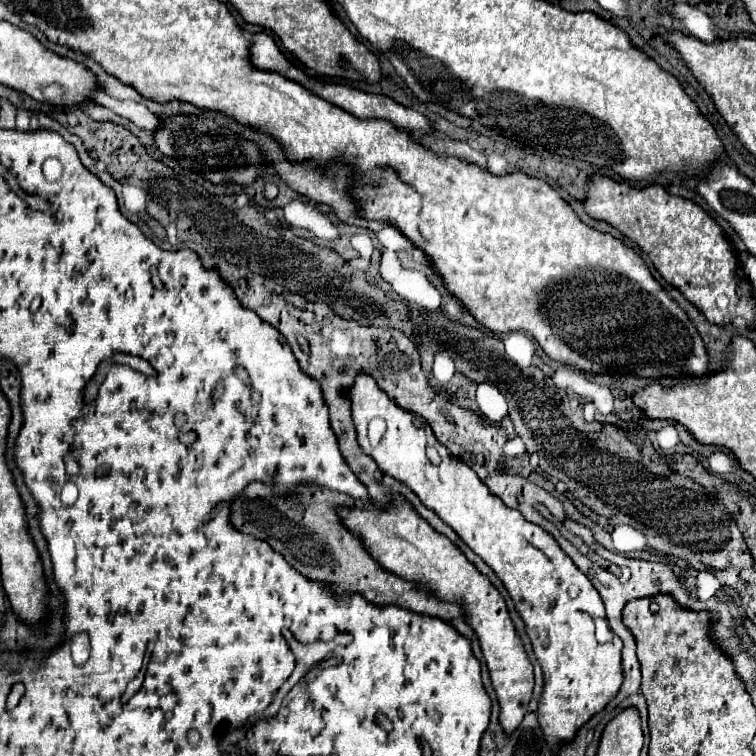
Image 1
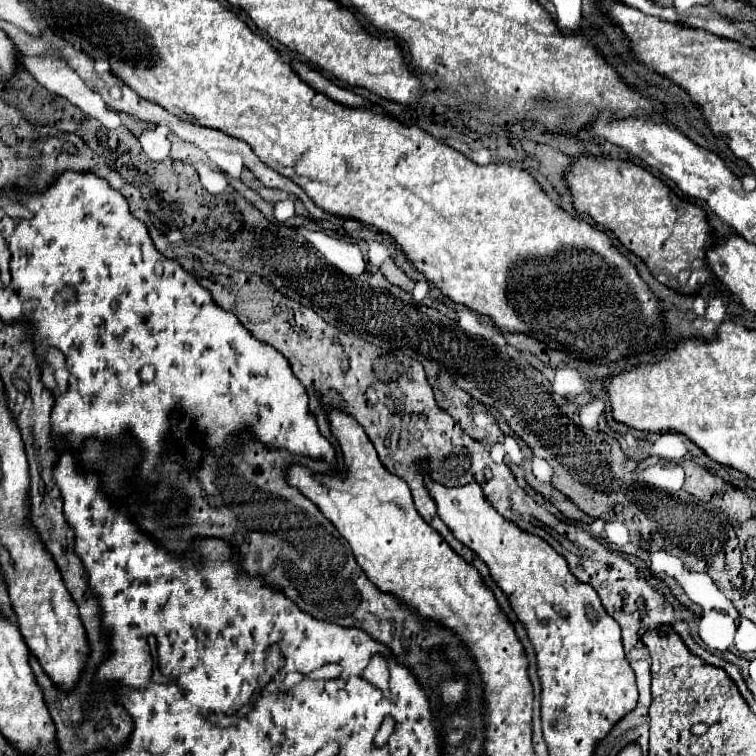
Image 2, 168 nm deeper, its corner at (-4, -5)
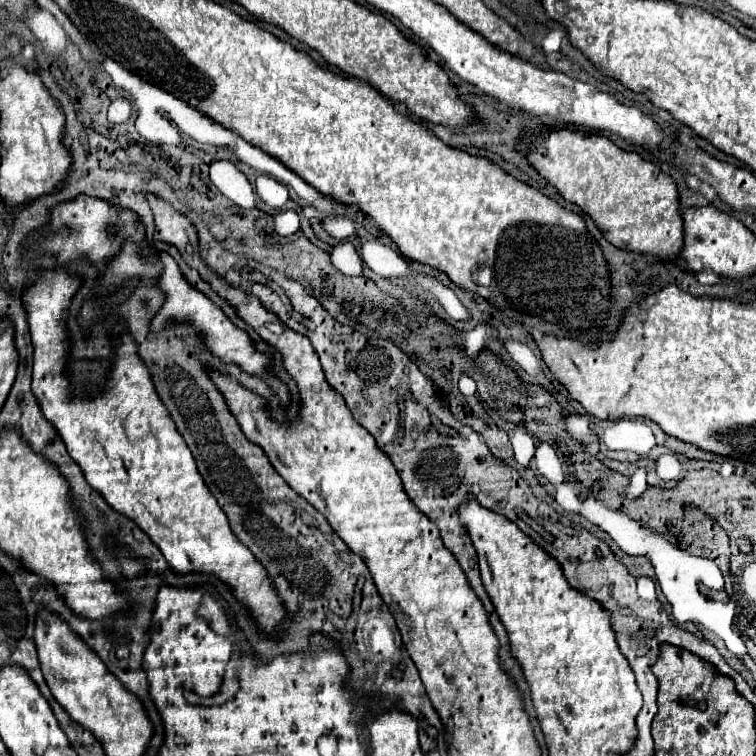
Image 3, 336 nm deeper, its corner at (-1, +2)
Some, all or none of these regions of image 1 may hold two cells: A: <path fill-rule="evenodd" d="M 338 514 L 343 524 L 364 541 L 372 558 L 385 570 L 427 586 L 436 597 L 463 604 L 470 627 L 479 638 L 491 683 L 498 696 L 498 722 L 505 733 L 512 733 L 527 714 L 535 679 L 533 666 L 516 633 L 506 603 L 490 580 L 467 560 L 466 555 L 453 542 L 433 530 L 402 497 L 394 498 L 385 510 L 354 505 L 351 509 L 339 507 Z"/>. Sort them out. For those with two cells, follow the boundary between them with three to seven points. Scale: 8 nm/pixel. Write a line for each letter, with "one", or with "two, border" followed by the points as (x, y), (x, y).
A: one

